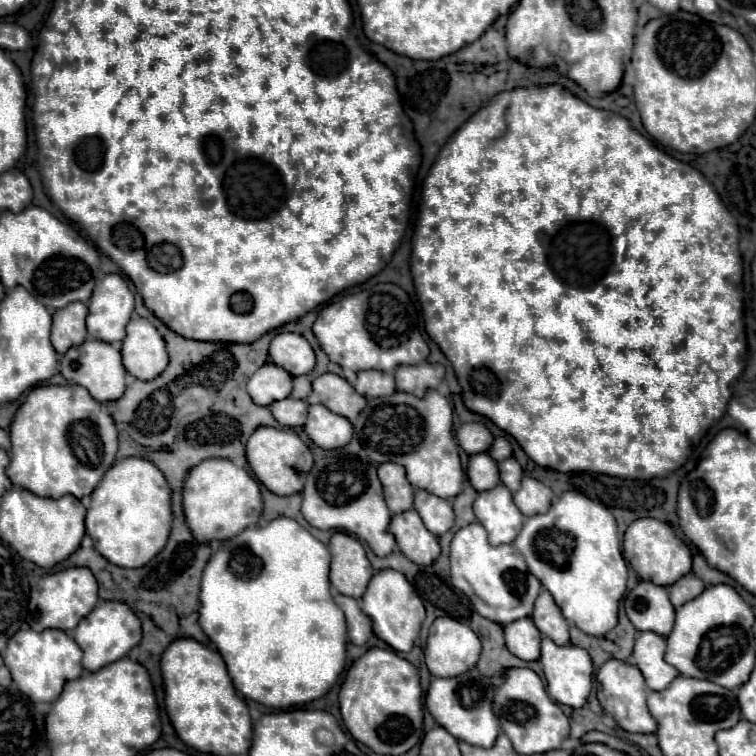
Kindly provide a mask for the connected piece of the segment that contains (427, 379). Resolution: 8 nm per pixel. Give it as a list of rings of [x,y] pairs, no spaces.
[[[422,363],[422,365],[400,365],[396,371],[396,389],[424,397],[426,389],[436,389],[444,379],[444,367]]]

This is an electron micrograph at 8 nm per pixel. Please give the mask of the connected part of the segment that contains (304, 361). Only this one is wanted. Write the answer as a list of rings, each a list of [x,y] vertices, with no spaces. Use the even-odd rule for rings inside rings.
[[[278,333],[270,343],[270,361],[290,375],[306,375],[314,369],[316,359],[310,343],[298,333]]]

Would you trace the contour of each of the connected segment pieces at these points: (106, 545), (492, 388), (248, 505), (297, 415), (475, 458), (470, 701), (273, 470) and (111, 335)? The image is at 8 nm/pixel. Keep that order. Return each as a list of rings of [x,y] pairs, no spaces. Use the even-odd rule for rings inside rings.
[[[126,457],[114,463],[98,487],[92,493],[92,503],[86,513],[86,533],[92,537],[96,551],[106,557],[110,563],[120,567],[142,567],[154,555],[158,555],[170,535],[172,527],[172,511],[170,511],[170,487],[162,475],[162,471],[148,459]]]
[[[558,85],[552,87],[526,87],[526,89],[512,89],[512,91],[504,91],[498,93],[496,97],[492,97],[488,103],[510,103],[508,109],[502,111],[494,111],[488,113],[488,109],[482,109],[480,113],[476,113],[474,117],[470,117],[450,139],[448,143],[440,149],[436,163],[432,165],[426,181],[424,181],[424,191],[422,191],[422,205],[418,222],[414,232],[414,247],[412,247],[412,259],[410,259],[410,271],[412,271],[412,279],[414,279],[414,287],[420,299],[420,307],[422,307],[422,317],[424,317],[424,325],[426,325],[426,333],[438,343],[438,347],[442,349],[442,353],[448,357],[448,361],[452,363],[454,371],[456,371],[456,379],[462,387],[462,401],[466,405],[466,409],[470,409],[472,413],[478,413],[482,417],[488,417],[496,427],[500,427],[502,431],[510,433],[518,445],[524,449],[524,453],[540,467],[546,469],[554,469],[560,473],[568,473],[568,471],[590,471],[590,473],[604,473],[604,475],[612,475],[612,477],[620,477],[620,479],[652,479],[652,477],[666,477],[672,471],[676,471],[678,467],[682,467],[688,459],[688,455],[692,453],[692,447],[696,445],[696,441],[700,441],[704,437],[704,433],[708,431],[708,427],[720,419],[726,411],[726,405],[732,397],[734,391],[734,381],[740,377],[744,365],[746,365],[746,335],[744,335],[743,323],[743,304],[744,298],[742,284],[742,259],[740,259],[740,251],[738,251],[738,225],[734,221],[734,217],[730,217],[730,211],[722,205],[718,193],[714,191],[714,187],[706,181],[706,177],[696,171],[694,167],[690,167],[688,163],[676,161],[674,157],[666,155],[664,151],[660,151],[648,137],[640,135],[638,131],[632,129],[632,125],[628,123],[628,119],[618,117],[614,113],[602,111],[602,109],[594,109],[588,103],[572,97],[568,91],[564,91]]]
[[[206,459],[194,467],[184,481],[184,515],[196,541],[228,541],[242,533],[242,529],[258,523],[262,515],[262,497],[256,479],[242,467],[226,459]]]
[[[286,397],[282,401],[274,401],[270,405],[270,411],[274,415],[274,419],[282,425],[282,427],[298,427],[306,423],[306,413],[308,413],[308,405],[300,399],[294,397]]]
[[[488,453],[472,455],[468,461],[466,475],[468,475],[468,481],[472,483],[472,487],[476,491],[486,491],[486,489],[492,489],[494,485],[500,483],[498,465]]]
[[[470,671],[458,677],[434,679],[426,691],[426,709],[436,719],[436,723],[442,725],[456,739],[478,747],[492,747],[500,731],[498,719],[490,707],[492,687],[494,687],[492,677],[480,675],[480,681],[478,681],[476,675],[472,675]]]
[[[262,427],[250,435],[246,443],[246,459],[256,479],[276,495],[294,495],[304,489],[306,475],[310,473],[314,461],[306,443],[292,429],[274,429]]]
[[[106,275],[94,287],[88,303],[86,327],[94,339],[116,343],[122,341],[126,323],[134,311],[134,295],[122,275]]]

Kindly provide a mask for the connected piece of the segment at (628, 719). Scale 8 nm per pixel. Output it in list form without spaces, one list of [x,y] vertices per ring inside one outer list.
[[[608,659],[596,673],[598,681],[598,701],[604,713],[608,713],[624,731],[628,733],[654,733],[658,729],[658,723],[654,717],[650,717],[650,711],[646,709],[646,697],[648,687],[646,681],[636,665],[630,665],[626,661]]]

